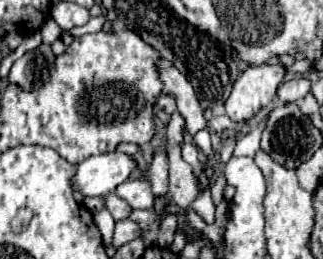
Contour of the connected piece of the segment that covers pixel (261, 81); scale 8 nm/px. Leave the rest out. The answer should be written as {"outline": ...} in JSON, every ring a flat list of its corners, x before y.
{"outline":[[277,61,249,65,233,83,233,91,225,101,225,113,237,123,251,119,271,103,283,77,285,67]]}

